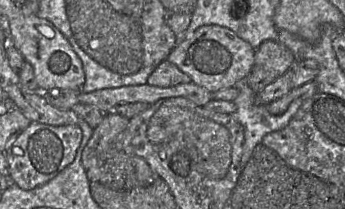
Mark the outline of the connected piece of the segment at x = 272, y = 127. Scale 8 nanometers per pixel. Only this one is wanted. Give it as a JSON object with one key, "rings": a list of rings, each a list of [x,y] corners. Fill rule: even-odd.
{"rings":[[[246,81],[239,82],[235,87],[239,89],[239,94],[234,101],[237,109],[233,114],[229,115],[233,115],[234,118],[242,125],[244,130],[243,154],[240,162],[241,172],[242,168],[248,162],[254,148],[262,143],[263,137],[269,133],[279,131],[286,127],[302,106],[303,101],[296,99],[290,103],[289,107],[282,115],[271,115],[267,110],[267,106],[256,104],[256,93],[249,87]]]}

